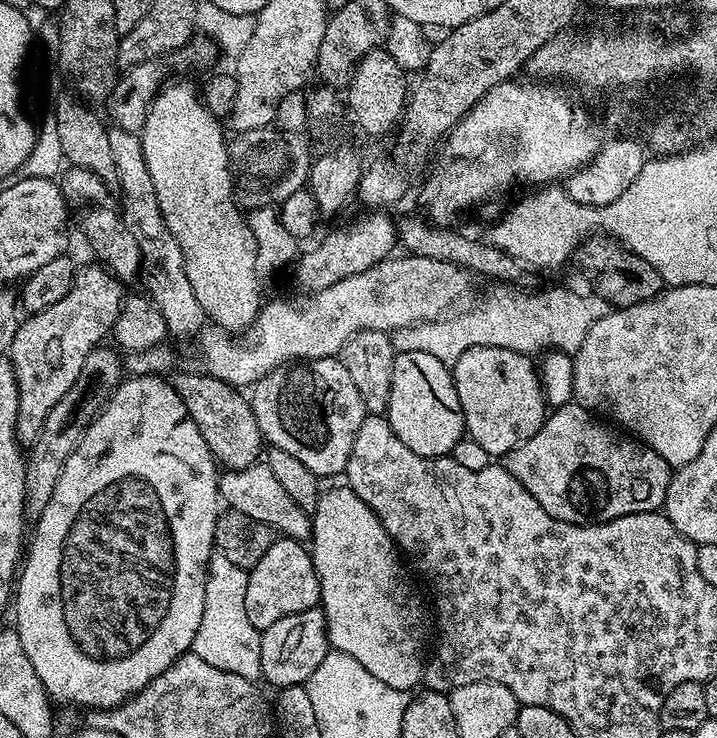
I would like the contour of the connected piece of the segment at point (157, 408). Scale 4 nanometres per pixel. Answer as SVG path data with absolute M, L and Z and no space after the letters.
M129 375L116 387L107 404L101 408L100 415L84 431L80 445L74 454L70 454L62 470L62 478L58 478L58 486L54 486L54 498L50 498L42 518L35 521L36 533L33 536L31 533L26 559L18 572L18 585L14 590L14 627L22 638L26 658L34 662L34 670L38 670L42 686L57 705L81 704L84 710L120 707L132 693L145 688L155 676L162 674L162 670L189 651L194 634L198 634L198 626L202 626L208 560L214 555L216 517L222 508L218 465L212 457L210 446L206 446L206 438L202 438L194 418L190 418L182 398L167 379L163 380L158 375Z

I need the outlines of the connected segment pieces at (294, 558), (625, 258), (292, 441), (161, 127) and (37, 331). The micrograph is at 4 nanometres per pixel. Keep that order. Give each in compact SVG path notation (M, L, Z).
M273 539L270 550L266 550L266 554L262 554L247 573L246 618L250 618L250 626L263 630L274 626L274 622L281 618L302 614L302 610L310 610L320 604L320 583L312 554L299 540Z
M593 234L581 243L574 253L574 264L582 271L589 272L594 279L600 280L601 286L604 287L602 295L612 308L625 308L652 300L666 288L658 270L654 270L654 266L650 266L646 258L634 254L619 240L613 240L603 234Z
M327 356L278 367L251 389L250 403L260 432L271 447L286 450L286 454L294 454L294 458L298 458L298 462L302 462L306 470L316 477L339 477L347 469L358 426L362 426L366 413L362 394L358 394L358 386L354 386L354 381L350 379L350 370L346 370L343 359Z
M176 80L173 84L165 83L156 93L148 106L144 129L138 135L150 176L154 178L154 190L158 194L162 218L182 250L186 278L190 278L190 286L205 317L215 327L223 328L229 334L237 334L247 330L261 310L262 273L256 262L254 234L234 195L234 171L228 159L229 141L226 136L224 140L220 124L221 121L204 104L197 85L195 88L184 80Z
M92 262L89 268L84 268L81 272L79 269L73 275L72 289L68 291L66 298L61 298L58 302L54 302L54 306L46 306L46 310L33 312L27 318L19 321L19 328L14 334L10 359L18 386L16 439L20 441L21 445L31 446L35 442L42 430L42 422L46 422L46 414L50 414L50 410L54 410L54 406L58 406L58 402L62 402L62 394L66 394L66 390L70 390L70 386L74 386L92 349L103 341L100 339L104 335L107 337L111 333L112 327L116 325L120 307L124 304L126 295L124 288L125 285L117 280L107 268Z

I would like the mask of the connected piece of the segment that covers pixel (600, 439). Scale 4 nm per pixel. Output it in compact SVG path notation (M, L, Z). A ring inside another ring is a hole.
M575 402L552 408L538 434L507 452L502 466L534 494L546 514L562 522L605 524L614 518L663 509L673 469L648 445L607 426L612 427Z

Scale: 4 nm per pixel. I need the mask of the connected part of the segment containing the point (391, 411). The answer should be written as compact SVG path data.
M397 351L394 374L390 380L390 402L386 413L394 434L414 454L447 456L455 453L456 443L465 435L464 415L458 402L458 390L452 381L452 369L434 354Z

